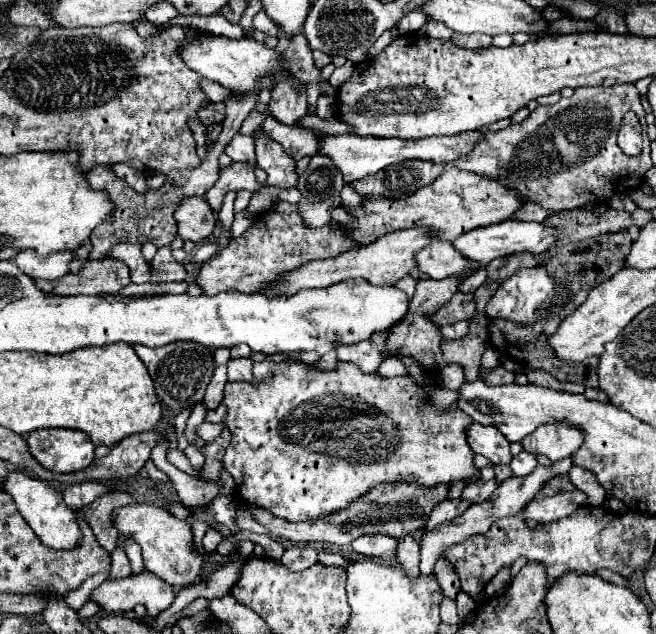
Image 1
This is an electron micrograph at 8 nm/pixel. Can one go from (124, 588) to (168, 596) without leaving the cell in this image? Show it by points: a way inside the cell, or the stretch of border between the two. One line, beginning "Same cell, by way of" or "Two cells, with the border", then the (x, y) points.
Same cell, by way of (146, 587)

